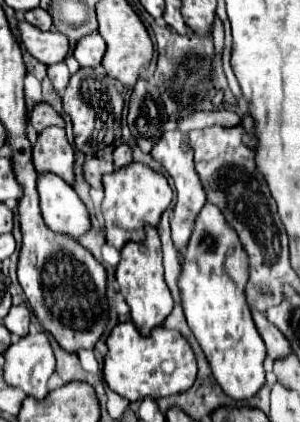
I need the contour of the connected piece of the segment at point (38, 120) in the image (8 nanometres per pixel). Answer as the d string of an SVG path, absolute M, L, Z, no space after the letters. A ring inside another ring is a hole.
M38 102L32 110L30 110L30 124L34 126L36 132L42 132L48 126L64 126L62 116L46 102Z

